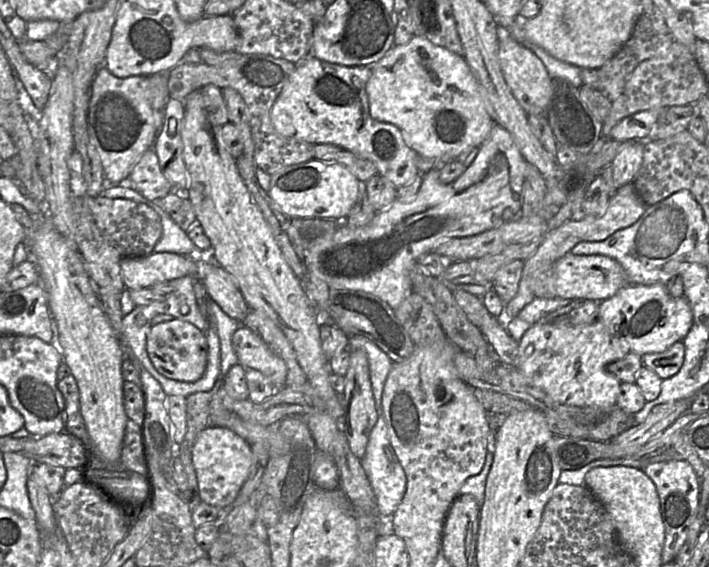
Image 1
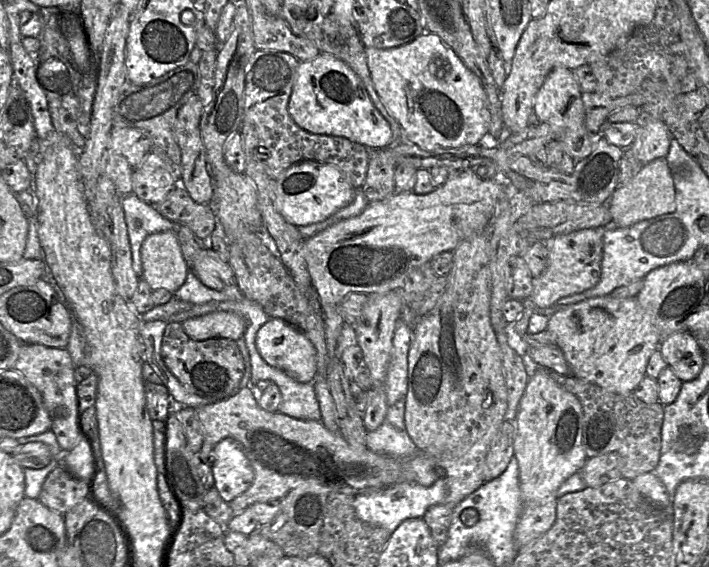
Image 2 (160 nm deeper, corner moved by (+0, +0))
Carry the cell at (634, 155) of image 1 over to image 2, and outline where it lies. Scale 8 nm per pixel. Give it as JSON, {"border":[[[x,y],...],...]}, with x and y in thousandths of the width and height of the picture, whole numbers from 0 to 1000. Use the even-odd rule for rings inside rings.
{"border":[[[906,210],[894,250],[886,261],[906,291],[942,273],[948,238],[941,220],[931,210]]]}

